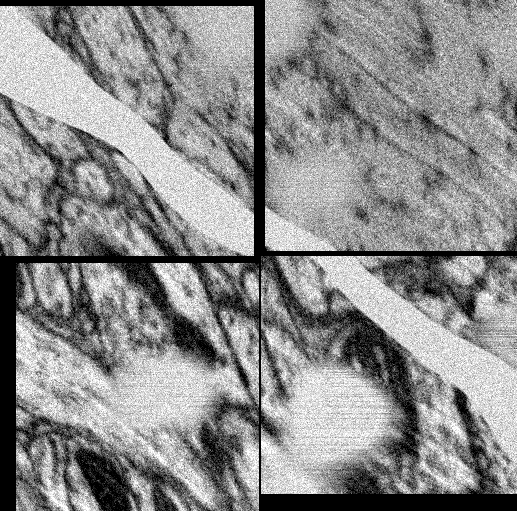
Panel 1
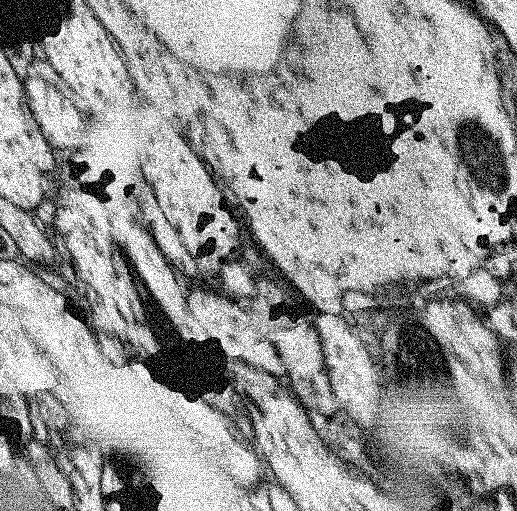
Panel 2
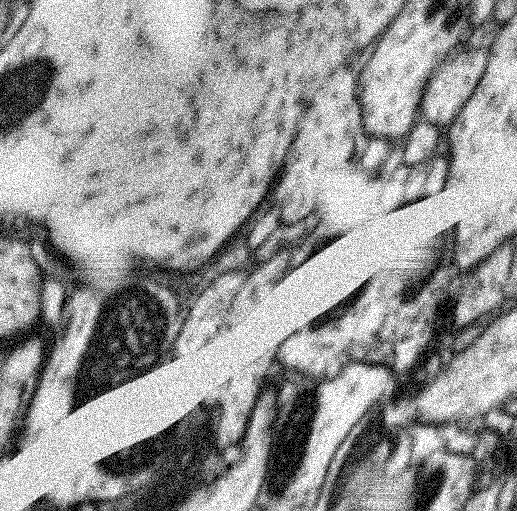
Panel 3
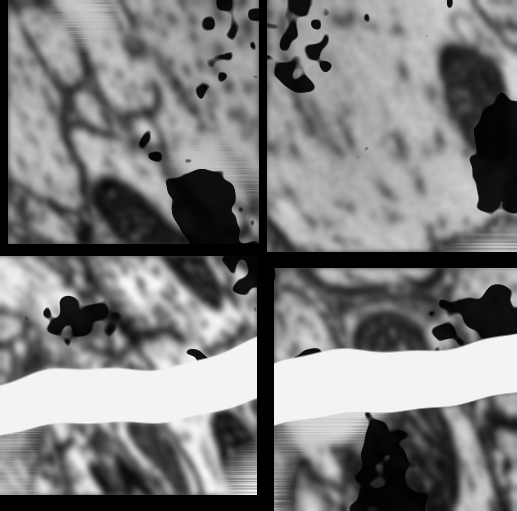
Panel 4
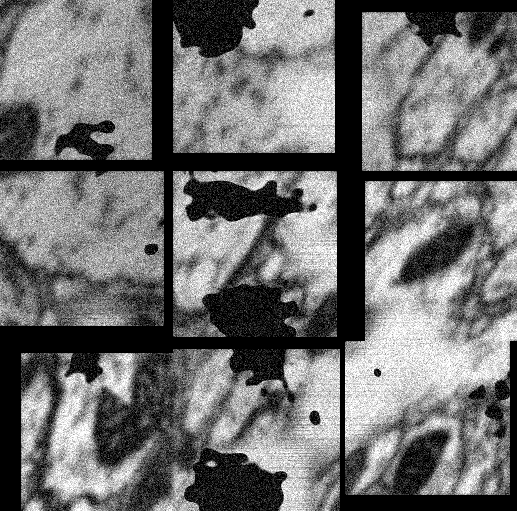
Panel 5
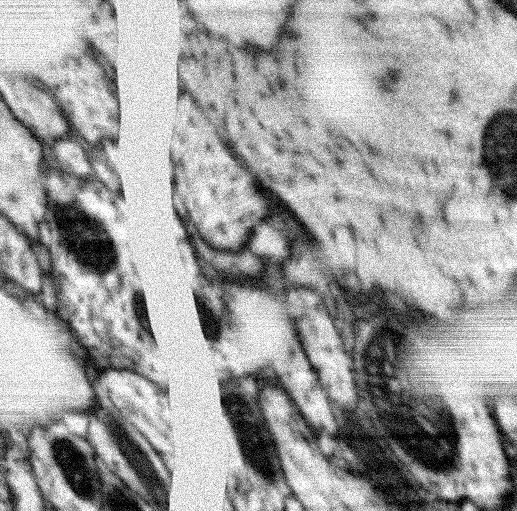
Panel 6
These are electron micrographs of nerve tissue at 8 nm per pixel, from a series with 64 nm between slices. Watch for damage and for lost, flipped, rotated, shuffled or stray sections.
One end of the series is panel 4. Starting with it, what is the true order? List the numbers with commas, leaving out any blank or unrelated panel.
4, 3, 6, 5, 1, 2

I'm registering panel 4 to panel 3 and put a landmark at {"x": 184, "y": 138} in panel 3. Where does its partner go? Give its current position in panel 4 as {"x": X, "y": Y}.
{"x": 308, "y": 123}

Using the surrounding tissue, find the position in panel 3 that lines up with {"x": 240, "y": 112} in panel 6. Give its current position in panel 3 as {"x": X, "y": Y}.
{"x": 278, "y": 89}

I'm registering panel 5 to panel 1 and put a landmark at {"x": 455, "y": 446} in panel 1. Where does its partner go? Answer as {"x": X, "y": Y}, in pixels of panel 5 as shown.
{"x": 60, "y": 446}

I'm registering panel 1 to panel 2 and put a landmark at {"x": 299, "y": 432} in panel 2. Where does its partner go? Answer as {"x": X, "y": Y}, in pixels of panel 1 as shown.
{"x": 271, "y": 450}

